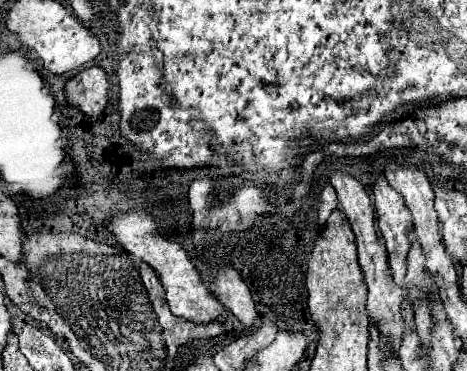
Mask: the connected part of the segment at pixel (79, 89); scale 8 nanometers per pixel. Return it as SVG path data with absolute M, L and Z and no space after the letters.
M102 67L80 71L68 85L68 101L86 115L100 115L108 105L108 75Z

